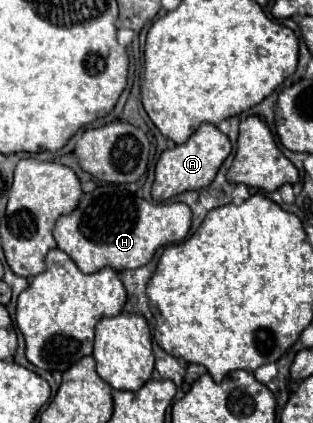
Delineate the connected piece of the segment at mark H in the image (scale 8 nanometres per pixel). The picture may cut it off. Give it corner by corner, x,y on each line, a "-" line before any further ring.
100,184
94,192
80,198
72,214
56,220
54,238
84,274
102,268
128,270
148,264
160,246
180,242
188,236
192,210
182,202
146,202
144,198
128,192
124,186

